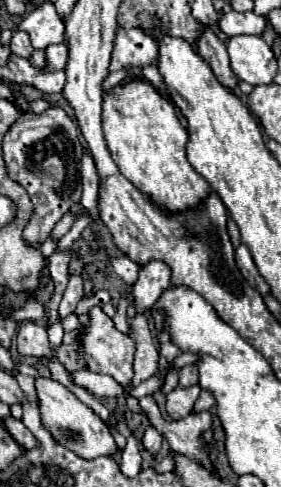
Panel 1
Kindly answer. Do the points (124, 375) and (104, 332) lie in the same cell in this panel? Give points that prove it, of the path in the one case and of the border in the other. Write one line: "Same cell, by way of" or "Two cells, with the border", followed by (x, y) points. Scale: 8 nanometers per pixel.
Same cell, by way of (113, 369), (92, 339)

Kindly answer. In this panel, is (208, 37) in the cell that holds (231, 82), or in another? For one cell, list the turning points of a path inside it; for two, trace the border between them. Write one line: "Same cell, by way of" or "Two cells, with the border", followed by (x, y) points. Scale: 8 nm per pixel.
Same cell, by way of (221, 53)

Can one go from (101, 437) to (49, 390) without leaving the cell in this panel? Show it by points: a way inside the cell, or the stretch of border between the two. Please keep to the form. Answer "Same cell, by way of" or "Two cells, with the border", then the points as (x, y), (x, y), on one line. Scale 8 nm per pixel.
Same cell, by way of (93, 437), (64, 401)

